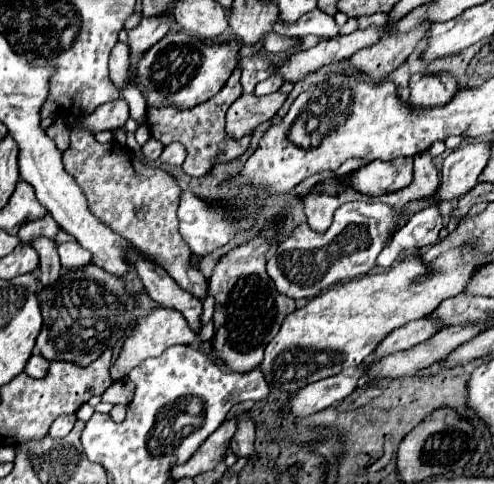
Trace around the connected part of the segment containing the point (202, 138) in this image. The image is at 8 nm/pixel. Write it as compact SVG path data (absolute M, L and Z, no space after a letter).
M237 67L237 71L229 77L227 85L215 97L207 99L205 103L195 105L193 109L175 109L175 107L149 107L147 109L147 125L149 125L153 139L161 141L163 145L169 145L173 141L179 141L185 145L187 159L183 163L183 171L187 175L203 177L215 165L233 161L247 151L247 147L251 143L251 135L229 141L229 135L225 131L225 113L243 93L239 77L241 77L241 67Z

